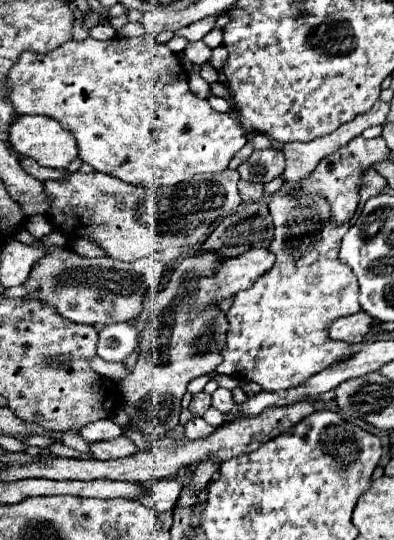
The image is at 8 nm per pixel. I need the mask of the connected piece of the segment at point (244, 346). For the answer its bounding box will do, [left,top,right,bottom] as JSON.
[216,194,362,390]

